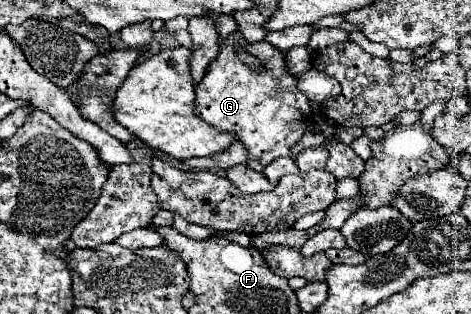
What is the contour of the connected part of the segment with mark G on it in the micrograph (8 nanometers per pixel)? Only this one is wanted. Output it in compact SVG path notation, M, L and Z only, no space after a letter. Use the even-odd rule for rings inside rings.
M234 33L230 39L222 41L218 59L210 63L204 79L196 85L194 113L202 121L212 123L214 129L236 135L236 139L244 143L248 151L246 167L262 173L264 167L274 159L290 157L294 143L298 143L304 131L312 125L310 101L296 89L296 81L298 79L286 71L286 57L270 43L260 41L248 45L240 33ZM236 45L246 51L256 51L258 59L264 61L262 71L244 65L234 51Z

